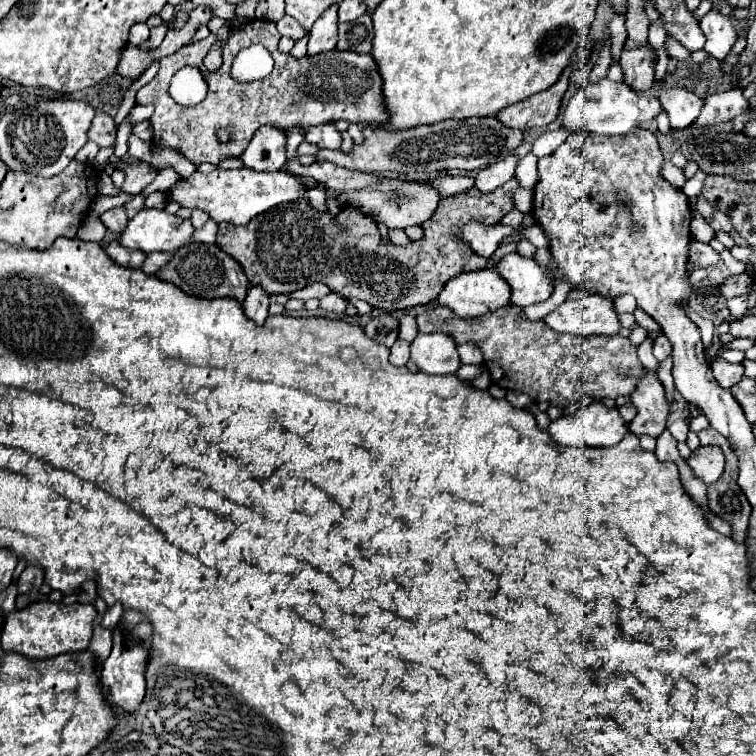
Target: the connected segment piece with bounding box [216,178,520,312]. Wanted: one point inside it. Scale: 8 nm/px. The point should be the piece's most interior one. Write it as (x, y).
(285, 249)

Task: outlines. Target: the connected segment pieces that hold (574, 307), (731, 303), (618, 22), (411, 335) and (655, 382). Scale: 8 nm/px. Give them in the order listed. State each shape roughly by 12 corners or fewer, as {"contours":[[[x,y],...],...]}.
{"contours":[[[600,294],[562,302],[544,318],[556,332],[614,336],[614,300]],[[748,296],[728,300],[732,318],[742,318],[748,310]],[[614,10],[610,22],[612,56],[620,58],[626,42],[626,16]],[[416,316],[400,318],[400,338],[412,342],[418,336]],[[656,372],[640,378],[630,400],[636,436],[658,438],[670,406]]]}

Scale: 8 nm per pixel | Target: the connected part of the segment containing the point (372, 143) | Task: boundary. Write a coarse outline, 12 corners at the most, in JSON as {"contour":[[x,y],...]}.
{"contour":[[490,118],[402,132],[362,128],[352,152],[316,160],[430,180],[502,160],[522,130]]}

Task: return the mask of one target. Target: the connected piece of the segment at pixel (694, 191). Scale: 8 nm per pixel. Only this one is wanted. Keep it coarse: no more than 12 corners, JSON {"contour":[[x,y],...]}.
{"contour":[[702,170],[688,178],[682,190],[688,194],[688,198],[700,194],[704,184]]}

